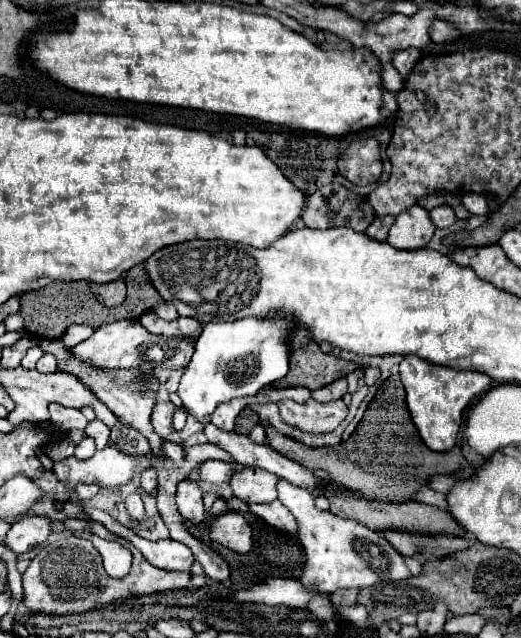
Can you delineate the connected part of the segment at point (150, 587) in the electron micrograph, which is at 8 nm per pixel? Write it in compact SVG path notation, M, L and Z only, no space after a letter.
M96 522L92 526L92 532L104 540L114 540L122 546L126 546L132 556L132 570L128 576L114 580L106 574L102 566L100 552L84 538L70 536L66 540L52 542L48 546L42 546L36 558L30 562L28 570L22 574L22 586L24 586L24 598L22 604L28 608L32 614L82 614L88 610L102 608L106 604L112 604L116 600L128 600L128 598L140 598L140 596L150 596L156 592L166 592L166 590L180 590L190 586L190 574L188 572L170 572L152 566L140 550L134 548L134 544L122 536L112 534L110 530L104 528L104 524Z

